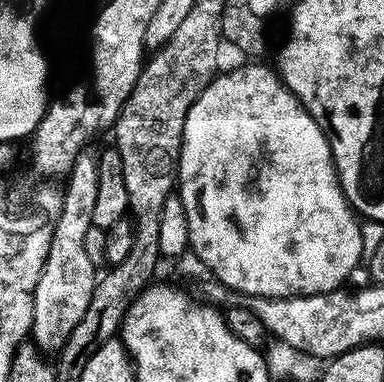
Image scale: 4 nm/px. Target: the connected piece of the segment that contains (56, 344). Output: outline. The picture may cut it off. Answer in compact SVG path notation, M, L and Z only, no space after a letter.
M82 154L73 163L73 170L67 177L67 183L69 185L63 188L61 210L57 213L53 224L53 237L47 262L35 286L31 340L45 354L60 353L71 330L79 326L79 318L83 318L99 279L98 269L93 267L87 250L84 249L84 236L88 228L93 226L95 197L99 191L96 159L92 155L89 157L89 154Z

